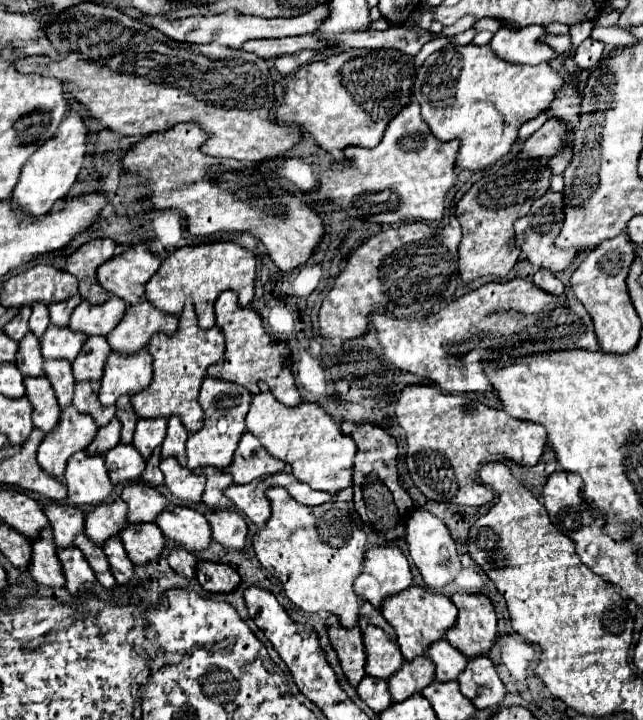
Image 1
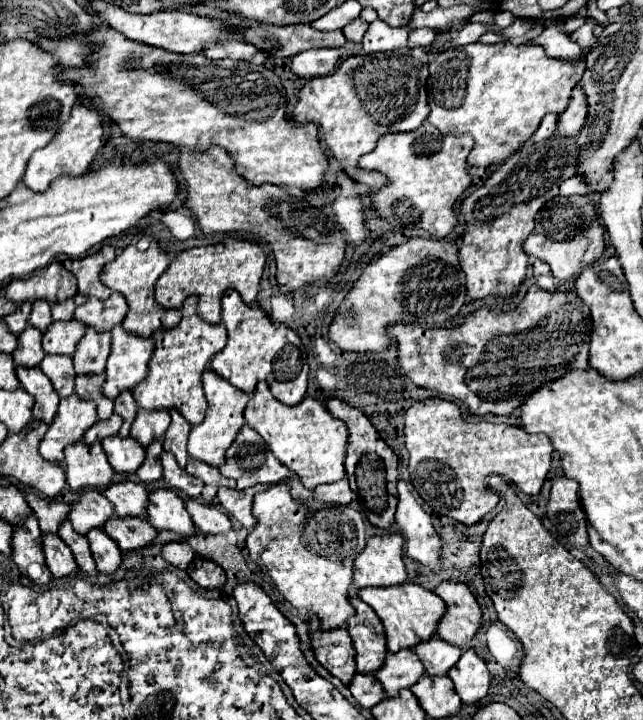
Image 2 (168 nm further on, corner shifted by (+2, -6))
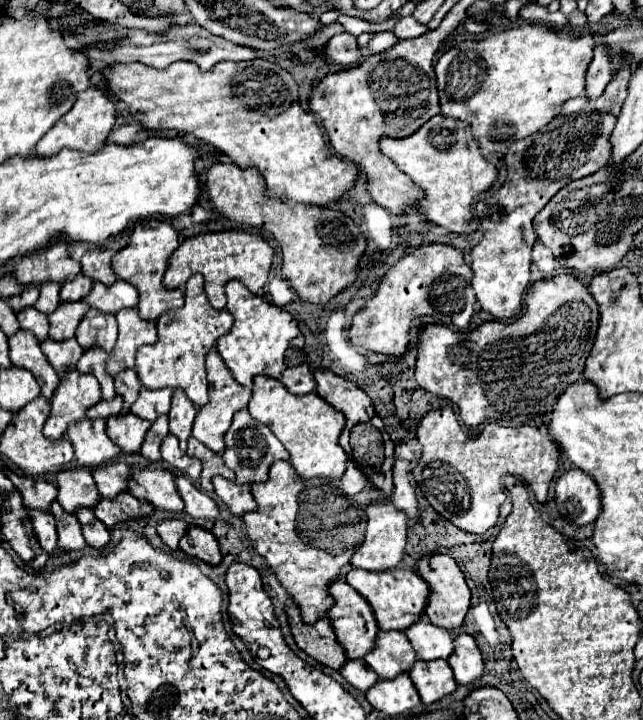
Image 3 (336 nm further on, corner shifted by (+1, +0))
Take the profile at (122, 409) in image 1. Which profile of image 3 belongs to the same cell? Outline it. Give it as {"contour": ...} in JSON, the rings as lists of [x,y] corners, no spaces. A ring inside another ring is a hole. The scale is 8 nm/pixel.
{"contour":[[[127,369],[125,373],[119,373],[115,377],[115,391],[123,397],[121,413],[129,413],[129,407],[137,401],[139,391],[141,391],[141,383],[137,379],[137,373],[133,369]]]}

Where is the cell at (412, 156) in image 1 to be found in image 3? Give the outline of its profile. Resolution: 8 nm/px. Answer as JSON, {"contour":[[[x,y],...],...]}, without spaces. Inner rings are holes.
{"contour":[[[435,115],[409,137],[383,137],[379,141],[379,151],[393,159],[395,165],[425,191],[425,197],[415,205],[415,209],[425,215],[429,223],[445,227],[451,233],[471,233],[477,229],[471,207],[475,197],[489,189],[497,179],[497,167],[481,157],[467,121]]]}

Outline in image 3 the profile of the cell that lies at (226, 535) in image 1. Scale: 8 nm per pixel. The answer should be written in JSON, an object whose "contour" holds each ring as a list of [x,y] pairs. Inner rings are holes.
{"contour":[[[177,477],[177,491],[181,493],[185,501],[185,511],[193,519],[217,519],[219,517],[219,507],[217,503],[197,489],[195,483],[191,483],[187,477]]]}

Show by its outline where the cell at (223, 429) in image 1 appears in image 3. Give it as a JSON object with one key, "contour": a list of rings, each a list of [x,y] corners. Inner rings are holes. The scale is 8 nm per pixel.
{"contour":[[[215,349],[209,351],[207,355],[207,379],[209,379],[209,403],[205,407],[199,409],[197,417],[195,417],[195,423],[193,423],[193,431],[191,435],[195,439],[199,439],[205,447],[209,447],[211,451],[215,453],[223,453],[225,445],[223,445],[223,437],[227,433],[227,429],[231,427],[231,421],[233,421],[233,415],[241,409],[247,407],[249,403],[249,397],[251,397],[251,391],[243,385],[239,385],[233,375],[229,373],[229,369],[225,367],[225,363],[221,361],[219,353]]]}

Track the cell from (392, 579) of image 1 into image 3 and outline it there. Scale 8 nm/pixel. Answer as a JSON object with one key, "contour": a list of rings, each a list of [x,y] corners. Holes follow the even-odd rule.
{"contour":[[[373,503],[367,507],[367,533],[361,547],[351,557],[351,565],[365,571],[387,571],[401,565],[405,555],[405,537],[407,537],[407,515],[393,509],[391,503]]]}

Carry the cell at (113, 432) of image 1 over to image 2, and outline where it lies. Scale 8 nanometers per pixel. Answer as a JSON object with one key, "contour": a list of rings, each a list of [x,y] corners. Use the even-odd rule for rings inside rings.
{"contour":[[[112,413],[110,419],[96,421],[96,423],[94,423],[94,427],[96,427],[96,431],[98,431],[98,439],[110,437],[110,435],[118,435],[120,425],[122,425],[122,419],[120,419],[120,415],[116,415],[116,413]]]}

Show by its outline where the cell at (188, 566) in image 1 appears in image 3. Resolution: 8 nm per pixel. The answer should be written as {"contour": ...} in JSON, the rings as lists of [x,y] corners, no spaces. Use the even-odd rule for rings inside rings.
{"contour":[[[167,519],[167,521],[163,521],[163,523],[157,527],[157,531],[159,531],[161,541],[163,541],[169,549],[177,551],[177,549],[179,549],[179,539],[187,533],[187,523],[181,521],[181,519]]]}

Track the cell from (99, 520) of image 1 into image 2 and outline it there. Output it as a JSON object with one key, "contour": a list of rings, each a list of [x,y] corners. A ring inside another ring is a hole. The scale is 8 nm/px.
{"contour":[[[82,491],[70,505],[68,521],[80,535],[86,535],[90,529],[102,527],[112,515],[114,507],[100,491]]]}

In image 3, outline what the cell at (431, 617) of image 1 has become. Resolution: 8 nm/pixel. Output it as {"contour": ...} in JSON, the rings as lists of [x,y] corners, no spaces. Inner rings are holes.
{"contour":[[[351,569],[345,575],[345,581],[357,589],[373,607],[377,625],[381,631],[405,631],[415,621],[419,621],[425,615],[425,607],[431,595],[431,589],[415,571],[409,569],[397,569],[397,573],[365,573],[363,569]]]}

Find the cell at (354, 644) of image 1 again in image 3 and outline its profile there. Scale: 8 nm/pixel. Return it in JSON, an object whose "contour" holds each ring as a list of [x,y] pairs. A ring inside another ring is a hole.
{"contour":[[[291,599],[287,601],[285,609],[289,615],[289,623],[291,623],[295,643],[309,657],[313,657],[315,661],[319,661],[331,669],[341,669],[347,663],[347,655],[337,641],[337,635],[333,631],[329,617],[323,617],[321,621],[307,625],[301,621],[301,611],[295,603],[291,603]]]}

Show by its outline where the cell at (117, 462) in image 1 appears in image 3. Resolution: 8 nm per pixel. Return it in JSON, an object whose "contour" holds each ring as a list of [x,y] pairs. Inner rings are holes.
{"contour":[[[133,413],[107,419],[107,435],[115,445],[121,447],[123,453],[137,453],[141,449],[147,429],[149,423],[133,417]]]}

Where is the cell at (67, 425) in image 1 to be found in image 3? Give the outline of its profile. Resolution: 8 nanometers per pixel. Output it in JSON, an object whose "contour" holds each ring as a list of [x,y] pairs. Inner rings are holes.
{"contour":[[[75,369],[61,379],[53,399],[51,415],[43,427],[43,435],[49,441],[59,441],[65,437],[69,423],[81,421],[85,413],[101,401],[101,387],[93,375],[77,373]]]}

